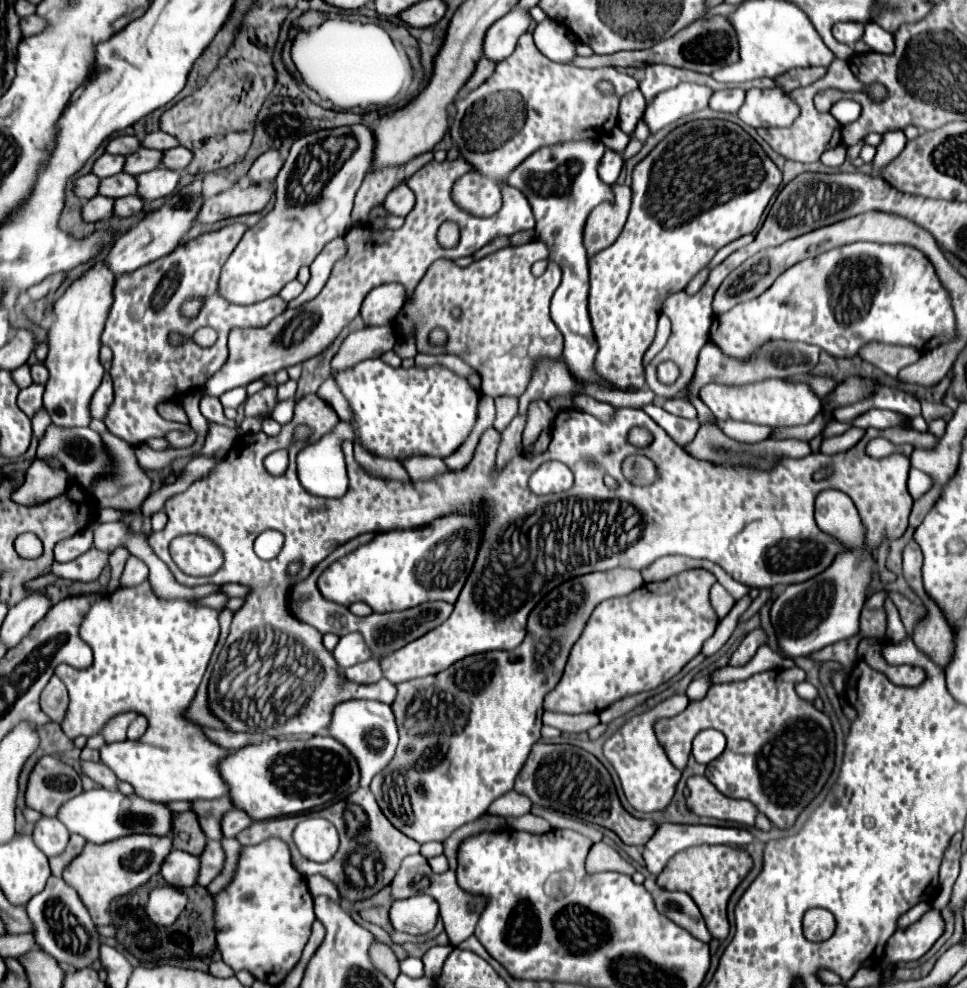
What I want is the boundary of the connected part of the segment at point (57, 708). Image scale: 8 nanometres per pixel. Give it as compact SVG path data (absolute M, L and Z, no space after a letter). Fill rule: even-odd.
M52 676L50 682L46 684L46 688L42 690L40 708L50 720L62 722L66 708L68 708L68 692L66 692L66 686L62 684L62 680L58 676Z

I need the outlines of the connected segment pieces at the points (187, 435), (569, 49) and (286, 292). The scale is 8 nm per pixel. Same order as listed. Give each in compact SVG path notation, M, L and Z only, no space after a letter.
M188 430L188 432L168 432L166 436L166 442L168 442L168 448L186 448L186 446L192 446L194 440L196 440L196 434L194 430Z
M546 18L534 28L534 44L536 48L550 60L566 64L572 60L574 52L574 42L566 36L564 24Z
M292 280L292 282L288 282L284 288L282 288L282 292L278 294L284 302L290 302L290 300L294 300L300 292L304 290L304 284L300 284L298 280Z

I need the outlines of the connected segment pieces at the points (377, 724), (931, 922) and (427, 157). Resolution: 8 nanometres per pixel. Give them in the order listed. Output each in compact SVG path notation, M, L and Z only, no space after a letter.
M348 700L344 704L336 704L336 708L332 710L328 734L334 740L342 742L356 758L360 768L360 786L370 786L372 778L388 766L398 744L398 730L392 708L376 700Z
M930 908L924 914L924 918L920 918L920 922L908 926L908 928L900 928L892 936L892 940L888 940L884 956L892 964L918 960L934 946L934 942L942 934L944 934L944 918L942 918L940 910Z
M424 152L410 162L402 166L390 166L390 168L378 168L374 172L368 172L358 194L354 200L354 210L352 210L352 226L368 224L368 214L376 204L382 204L386 194L406 178L410 178L416 170L426 166L434 158L434 152Z

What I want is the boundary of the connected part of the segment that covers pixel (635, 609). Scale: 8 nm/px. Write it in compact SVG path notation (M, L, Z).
M684 570L668 580L644 584L628 596L610 598L598 604L570 652L560 684L544 698L544 710L564 714L600 712L624 696L654 690L676 676L696 654L700 654L702 644L718 626L718 616L710 604L710 586L714 582L716 578L708 570Z

